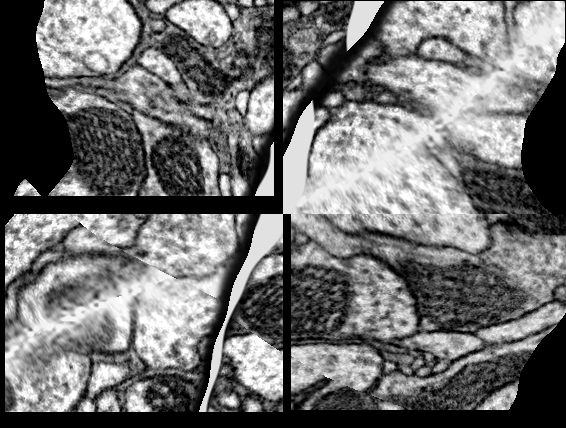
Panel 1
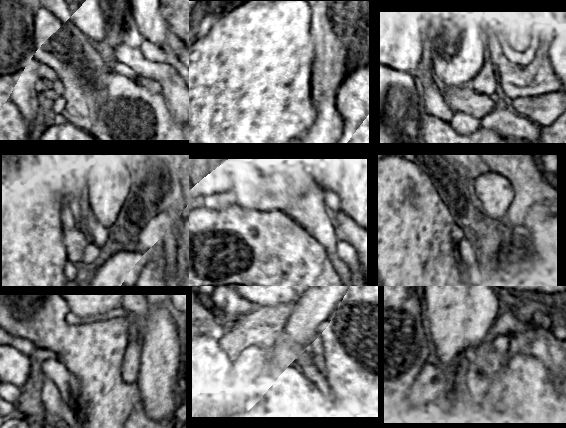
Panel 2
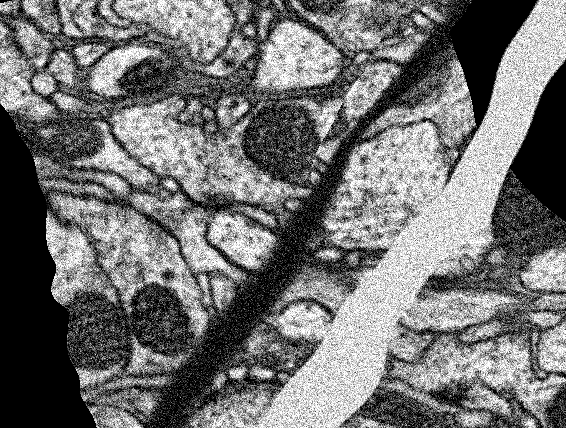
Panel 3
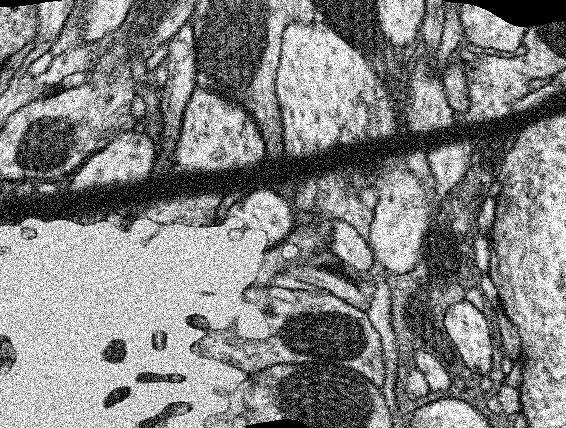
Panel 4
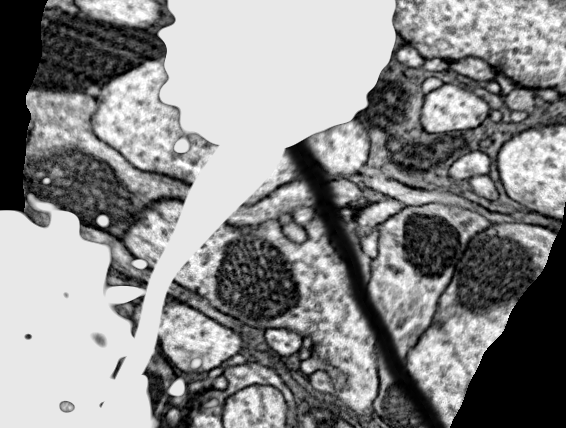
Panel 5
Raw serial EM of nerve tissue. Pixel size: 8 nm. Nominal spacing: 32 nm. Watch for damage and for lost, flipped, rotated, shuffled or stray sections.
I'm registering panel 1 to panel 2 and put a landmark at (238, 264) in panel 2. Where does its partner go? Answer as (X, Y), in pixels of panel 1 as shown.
(170, 184)

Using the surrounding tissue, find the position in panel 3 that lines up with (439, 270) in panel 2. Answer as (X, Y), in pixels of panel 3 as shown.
(259, 410)

